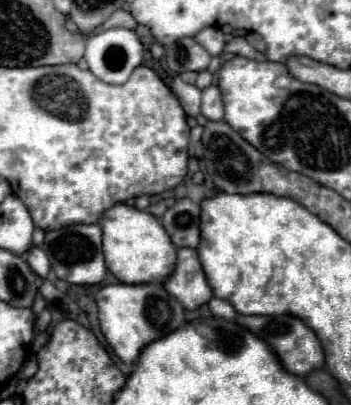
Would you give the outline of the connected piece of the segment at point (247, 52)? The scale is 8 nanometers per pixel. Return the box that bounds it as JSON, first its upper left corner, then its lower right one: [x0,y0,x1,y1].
[227,38,265,60]

